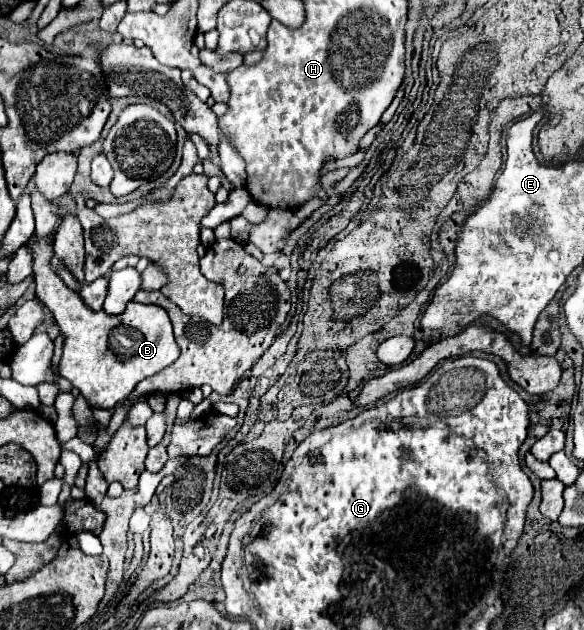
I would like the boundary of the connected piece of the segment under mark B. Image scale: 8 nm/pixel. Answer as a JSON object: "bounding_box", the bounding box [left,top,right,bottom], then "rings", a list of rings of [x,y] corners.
{"bounding_box":[24,236,180,410],"rings":[[[32,236],[24,246],[32,254],[36,298],[54,314],[60,330],[66,334],[60,374],[80,390],[92,408],[112,410],[128,398],[140,380],[178,360],[180,348],[174,340],[170,318],[164,308],[144,306],[138,302],[130,302],[118,316],[106,316],[102,310],[90,312],[90,308],[82,304],[82,298],[58,276],[56,266],[52,264],[52,240],[54,236]]]}

